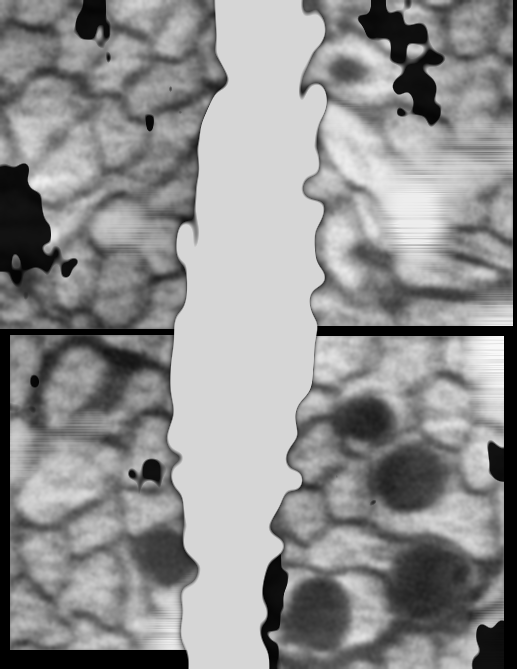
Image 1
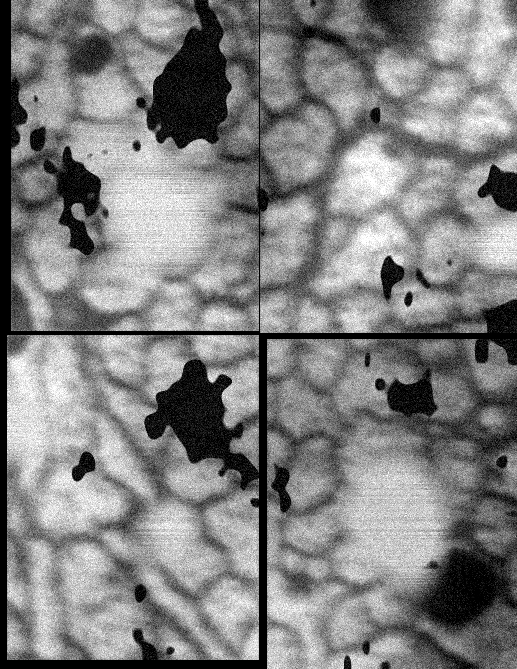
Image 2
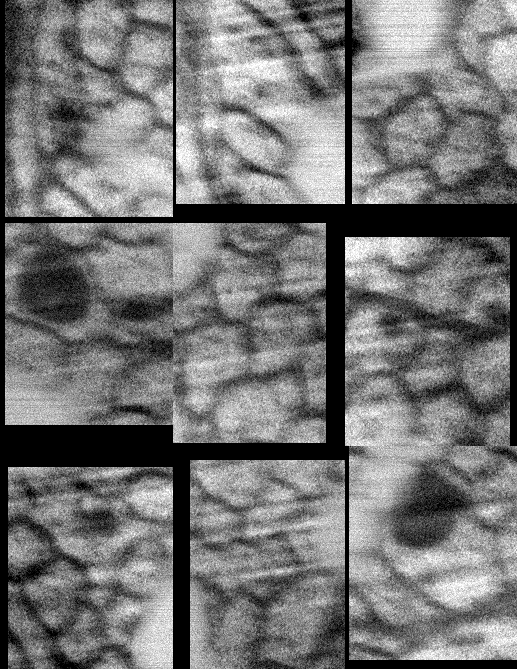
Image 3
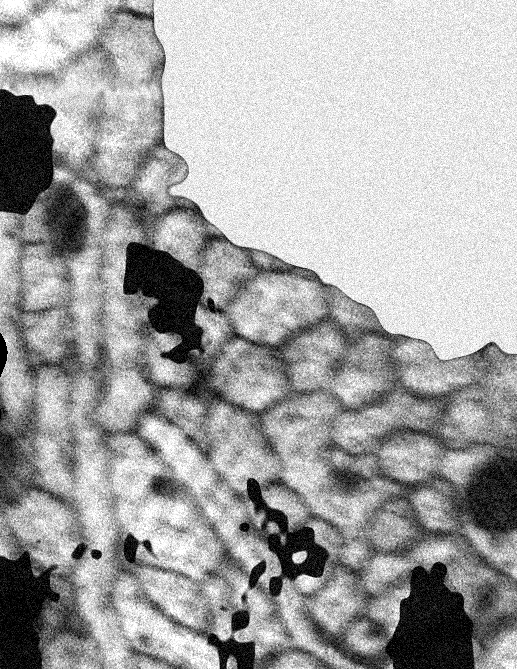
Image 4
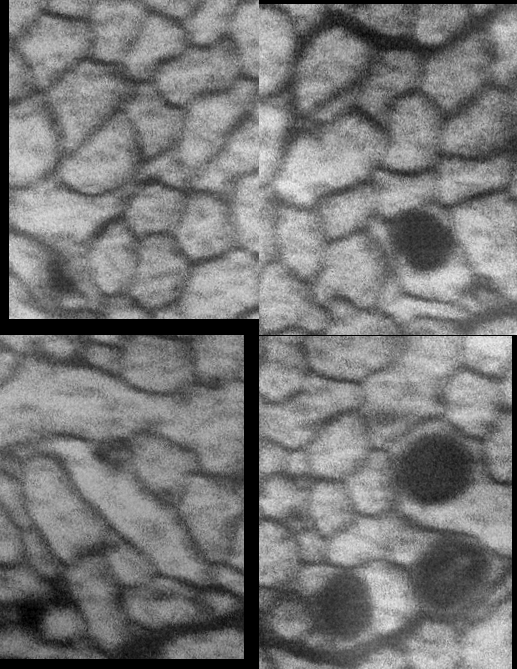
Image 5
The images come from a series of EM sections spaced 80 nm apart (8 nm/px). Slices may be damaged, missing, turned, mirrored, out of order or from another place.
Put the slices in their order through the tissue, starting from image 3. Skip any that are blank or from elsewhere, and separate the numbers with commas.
3, 4, 2, 5, 1

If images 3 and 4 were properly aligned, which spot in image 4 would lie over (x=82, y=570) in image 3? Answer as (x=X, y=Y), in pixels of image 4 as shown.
(x=330, y=527)

